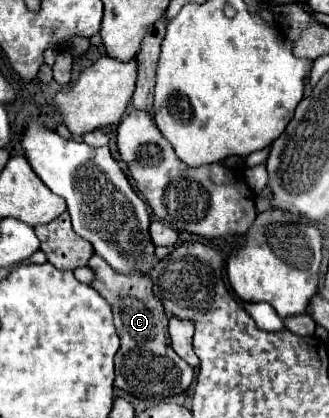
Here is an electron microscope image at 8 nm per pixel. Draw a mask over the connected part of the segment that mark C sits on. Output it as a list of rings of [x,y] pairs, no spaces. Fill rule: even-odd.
[[[92,256],[88,266],[96,272],[96,280],[92,282],[94,290],[98,290],[110,304],[112,304],[112,312],[114,312],[114,326],[118,330],[118,336],[122,340],[120,350],[116,354],[116,380],[114,384],[126,392],[130,392],[132,396],[140,398],[140,400],[164,400],[168,396],[176,396],[188,390],[188,386],[194,382],[194,368],[188,366],[188,362],[184,362],[170,346],[170,338],[168,338],[168,318],[160,306],[160,300],[156,298],[154,290],[152,290],[152,280],[144,278],[140,274],[116,274],[100,256]]]

